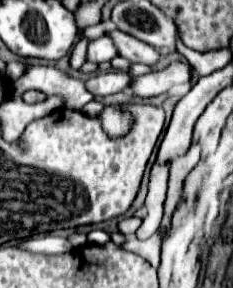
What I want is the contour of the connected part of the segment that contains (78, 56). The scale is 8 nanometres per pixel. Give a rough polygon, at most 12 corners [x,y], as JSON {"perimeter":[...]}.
{"perimeter":[[81,40],[73,46],[69,66],[79,70],[85,62],[87,42]]}

